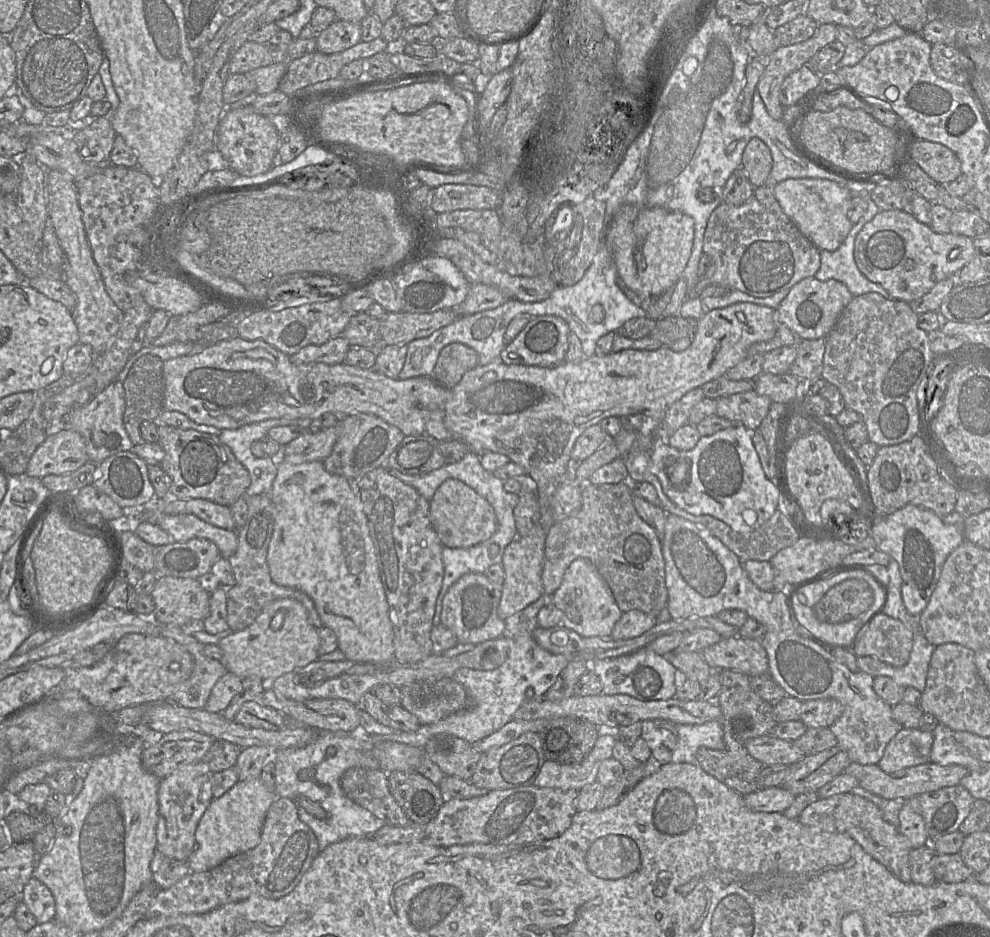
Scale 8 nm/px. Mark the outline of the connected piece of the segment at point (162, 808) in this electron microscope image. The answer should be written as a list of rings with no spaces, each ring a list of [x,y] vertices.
[[[202,760],[186,765],[161,780],[158,789],[159,818],[156,828],[156,849],[166,857],[186,862],[193,852],[196,845],[196,828],[214,798],[212,775],[208,765]]]

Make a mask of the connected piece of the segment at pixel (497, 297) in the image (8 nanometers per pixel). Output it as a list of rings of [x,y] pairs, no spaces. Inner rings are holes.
[[[471,284],[465,300],[456,309],[459,316],[467,316],[497,308],[508,299],[507,296],[493,286]]]

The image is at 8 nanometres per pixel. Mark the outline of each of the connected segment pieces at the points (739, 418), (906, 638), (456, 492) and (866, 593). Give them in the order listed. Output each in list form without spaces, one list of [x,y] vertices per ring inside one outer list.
[[[754,390],[723,396],[718,399],[716,415],[735,424],[742,424],[751,431],[758,430],[769,412],[772,400]]]
[[[883,612],[868,622],[866,632],[853,643],[857,657],[874,656],[892,666],[907,664],[913,647],[913,633],[900,621]]]
[[[446,479],[430,500],[430,517],[443,546],[467,548],[489,539],[498,528],[492,505],[461,480]]]
[[[847,579],[830,588],[813,607],[817,619],[840,624],[864,614],[874,602],[874,593],[863,580]]]

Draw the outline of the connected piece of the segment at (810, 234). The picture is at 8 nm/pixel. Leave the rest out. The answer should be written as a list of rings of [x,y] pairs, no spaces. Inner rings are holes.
[[[822,178],[787,179],[776,184],[773,193],[784,213],[819,250],[837,250],[853,226],[847,217],[852,193],[837,182]]]

